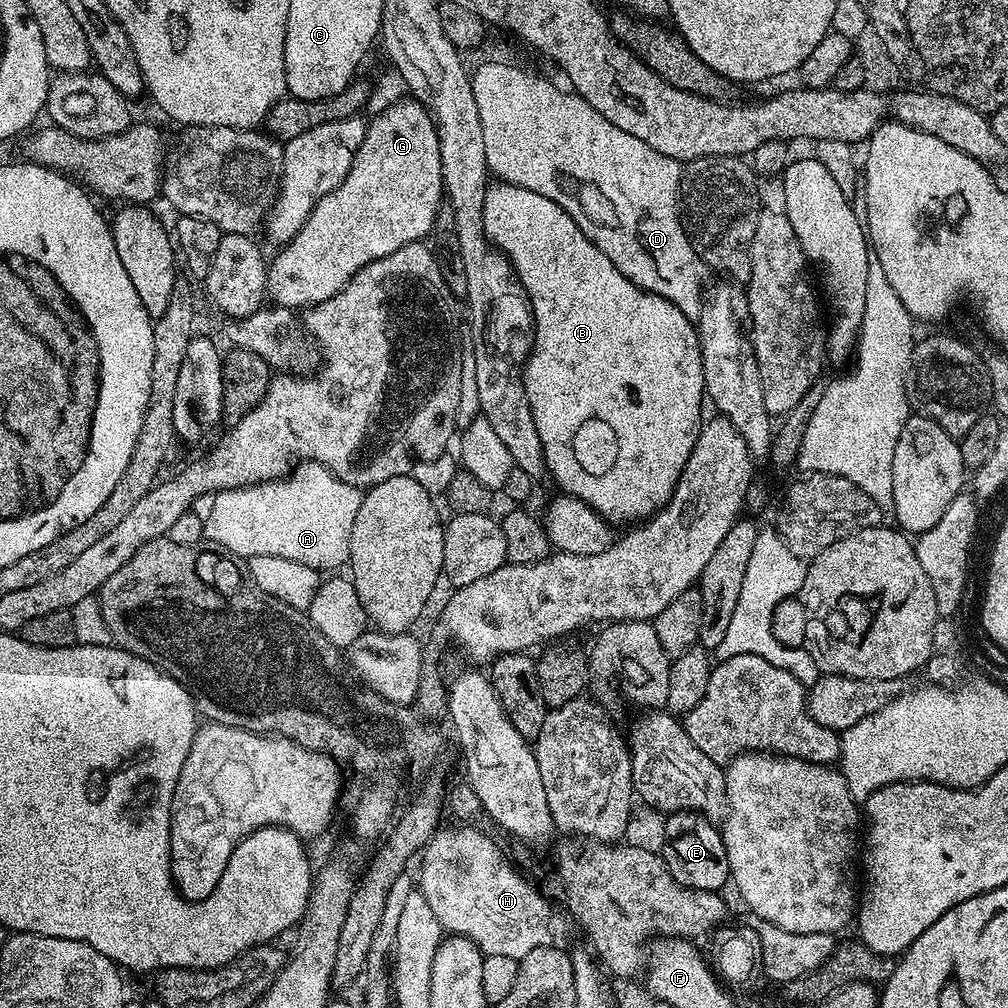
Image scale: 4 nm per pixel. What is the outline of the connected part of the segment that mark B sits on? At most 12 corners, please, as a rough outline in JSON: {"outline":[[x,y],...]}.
{"outline":[[493,183],[547,475],[609,522],[671,499],[697,329],[574,218]]}

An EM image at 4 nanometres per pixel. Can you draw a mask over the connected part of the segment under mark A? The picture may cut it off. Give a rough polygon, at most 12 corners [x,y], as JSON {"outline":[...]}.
{"outline":[[327,471],[217,492],[202,532],[236,558],[349,563],[361,489]]}

